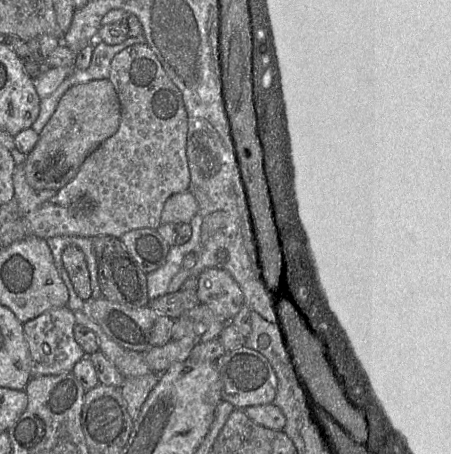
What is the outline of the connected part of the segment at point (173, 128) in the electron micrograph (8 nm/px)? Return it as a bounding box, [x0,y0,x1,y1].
[22,44,190,240]

